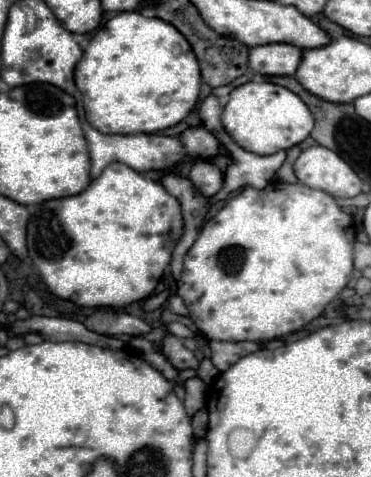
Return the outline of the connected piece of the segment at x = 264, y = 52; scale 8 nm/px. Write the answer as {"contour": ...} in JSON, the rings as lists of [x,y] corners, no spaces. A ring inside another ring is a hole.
{"contour":[[[269,43],[249,49],[249,67],[261,75],[295,75],[301,49],[289,43]]]}

